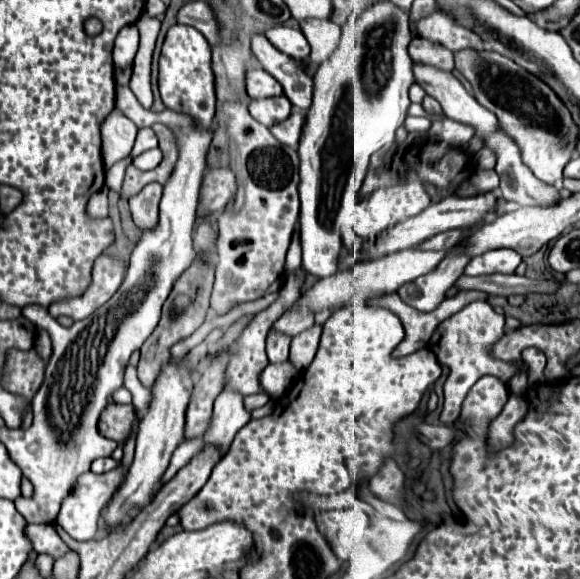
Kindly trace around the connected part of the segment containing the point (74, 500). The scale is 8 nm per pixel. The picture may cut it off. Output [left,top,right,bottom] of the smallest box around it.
[59,463,127,541]

